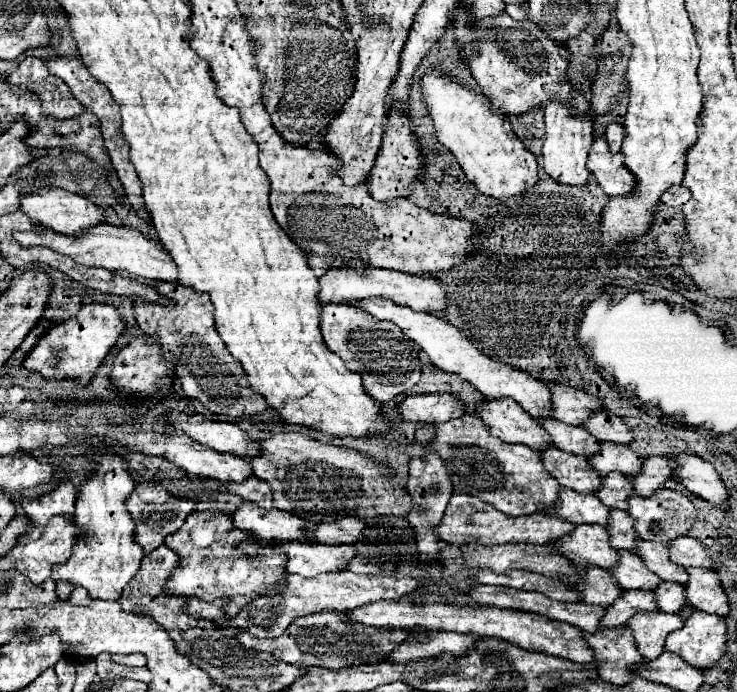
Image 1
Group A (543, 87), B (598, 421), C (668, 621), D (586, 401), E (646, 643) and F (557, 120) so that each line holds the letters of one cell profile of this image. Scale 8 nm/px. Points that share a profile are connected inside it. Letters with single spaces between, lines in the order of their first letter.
A
B
C E
D
F

